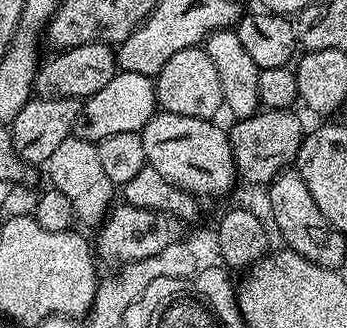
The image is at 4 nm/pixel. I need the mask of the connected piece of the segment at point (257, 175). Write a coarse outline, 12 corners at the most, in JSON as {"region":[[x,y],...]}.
{"region":[[258,110],[228,129],[237,175],[268,186],[296,161],[301,120]]}

